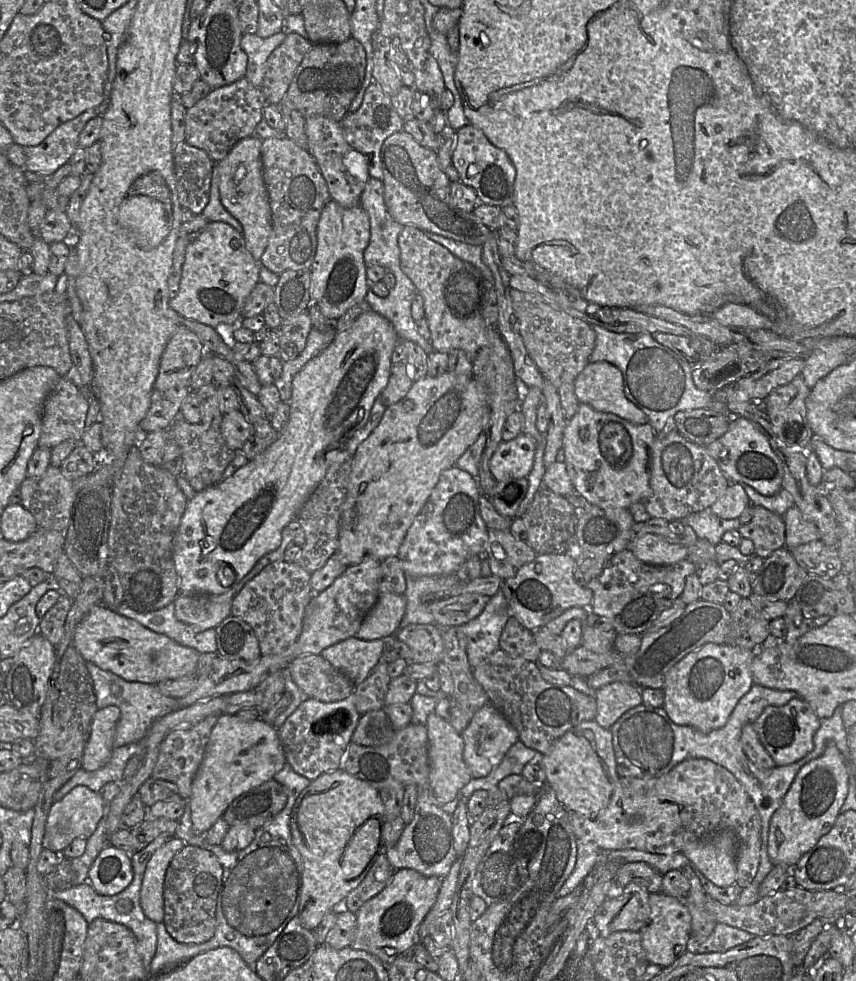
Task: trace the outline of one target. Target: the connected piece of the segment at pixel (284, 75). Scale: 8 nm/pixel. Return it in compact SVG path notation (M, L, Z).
M290 33L269 55L261 86L267 104L282 103L297 68L312 45L309 39Z

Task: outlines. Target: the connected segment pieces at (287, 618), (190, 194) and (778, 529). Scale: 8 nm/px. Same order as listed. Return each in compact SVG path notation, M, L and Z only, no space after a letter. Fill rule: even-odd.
M276 561L266 565L235 594L231 614L253 628L262 655L278 654L301 634L305 611L314 594L308 571L296 562Z
M185 141L174 148L176 190L182 207L200 215L209 201L215 162Z
M753 506L753 516L749 523L741 525L737 531L742 538L750 539L754 544L754 553L765 559L775 550L786 547L786 527L783 516L762 506Z

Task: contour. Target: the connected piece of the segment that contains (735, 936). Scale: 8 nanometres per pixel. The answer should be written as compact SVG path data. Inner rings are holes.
M717 923L712 934L699 944L692 944L690 949L693 949L699 954L726 952L738 945L750 941L754 935L742 929Z

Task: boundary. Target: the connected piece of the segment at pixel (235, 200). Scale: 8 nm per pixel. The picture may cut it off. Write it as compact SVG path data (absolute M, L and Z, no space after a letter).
M256 135L246 137L240 140L223 160L218 162L221 203L241 223L245 246L258 262L267 247L272 231L269 194L263 179L262 140Z

